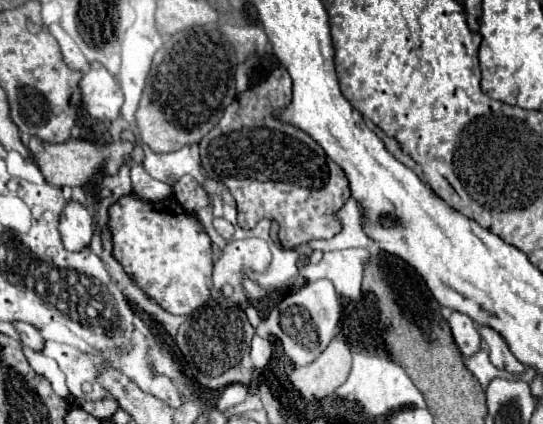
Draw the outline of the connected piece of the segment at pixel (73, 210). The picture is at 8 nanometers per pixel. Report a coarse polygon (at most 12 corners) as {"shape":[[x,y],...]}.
{"shape":[[68,200],[60,214],[66,250],[82,250],[92,238],[86,206]]}

